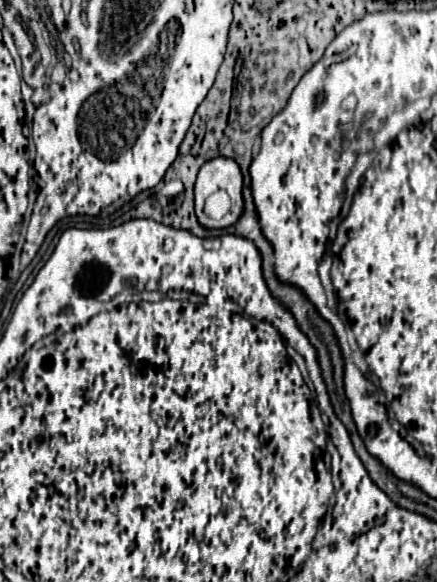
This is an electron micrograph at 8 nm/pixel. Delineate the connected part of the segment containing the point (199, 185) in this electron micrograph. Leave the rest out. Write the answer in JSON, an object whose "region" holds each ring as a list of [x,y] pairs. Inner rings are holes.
{"region":[[[216,157],[214,161],[206,161],[206,165],[202,165],[198,179],[196,179],[196,217],[202,223],[202,227],[224,229],[224,227],[234,225],[240,219],[240,215],[244,213],[242,185],[244,185],[242,171],[234,159]],[[218,189],[228,191],[228,195],[232,199],[232,209],[224,219],[212,221],[210,217],[204,215],[204,201],[210,193],[214,193]]]}

